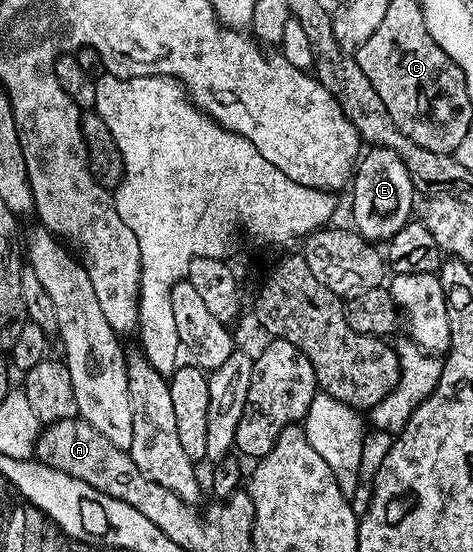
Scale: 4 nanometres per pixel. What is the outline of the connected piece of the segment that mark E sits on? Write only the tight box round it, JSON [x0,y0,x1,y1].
[351,147,415,242]

